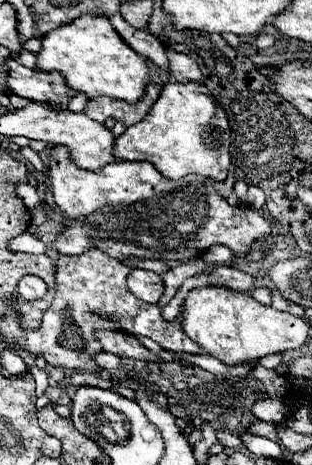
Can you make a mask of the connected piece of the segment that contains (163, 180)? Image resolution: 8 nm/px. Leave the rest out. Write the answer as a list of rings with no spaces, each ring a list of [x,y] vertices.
[[[53,147],[51,153],[49,153],[49,177],[51,177],[51,189],[53,189],[53,197],[55,197],[55,203],[59,207],[59,211],[65,215],[67,219],[67,227],[59,233],[59,237],[55,239],[55,249],[63,255],[79,255],[91,247],[99,247],[103,249],[107,255],[111,257],[139,257],[139,259],[163,259],[163,261],[187,261],[189,257],[193,255],[201,255],[205,253],[211,245],[227,245],[229,249],[233,249],[235,253],[245,253],[249,249],[249,245],[255,241],[255,239],[261,239],[261,237],[267,237],[271,233],[271,223],[265,215],[261,215],[259,211],[247,207],[247,205],[239,205],[239,207],[233,207],[227,203],[225,197],[221,197],[215,187],[211,185],[211,179],[207,177],[197,177],[197,175],[187,175],[183,179],[167,179],[163,173],[159,173],[155,169],[155,165],[149,165],[149,163],[139,163],[139,161],[117,161],[115,165],[107,165],[107,169],[99,169],[99,173],[95,171],[87,171],[87,169],[81,169],[73,159],[71,159],[71,151],[67,151],[65,147]]]

